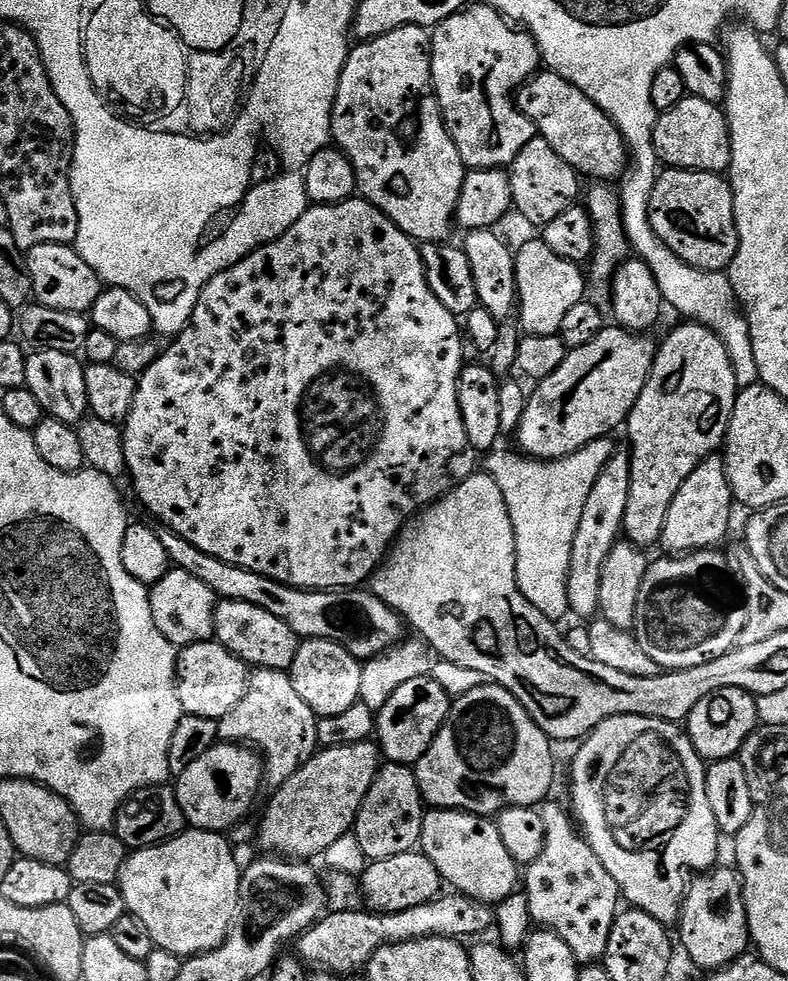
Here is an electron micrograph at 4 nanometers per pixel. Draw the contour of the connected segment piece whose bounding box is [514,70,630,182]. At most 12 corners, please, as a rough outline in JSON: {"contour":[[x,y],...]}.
{"contour":[[554,71],[514,99],[581,177],[616,182],[622,134]]}

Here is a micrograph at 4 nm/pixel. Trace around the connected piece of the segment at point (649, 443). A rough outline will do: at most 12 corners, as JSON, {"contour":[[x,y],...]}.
{"contour":[[701,324],[659,345],[628,415],[623,535],[660,544],[674,494],[721,451],[736,401]]}

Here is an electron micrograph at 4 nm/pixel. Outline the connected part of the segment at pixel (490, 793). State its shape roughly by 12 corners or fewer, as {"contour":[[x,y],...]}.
{"contour":[[510,690],[452,700],[414,766],[425,805],[549,799],[553,741]]}

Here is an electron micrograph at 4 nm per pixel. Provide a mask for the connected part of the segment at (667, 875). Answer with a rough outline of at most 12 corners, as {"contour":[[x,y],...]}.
{"contour":[[612,716],[570,808],[621,897],[665,926],[722,841],[670,720]]}

